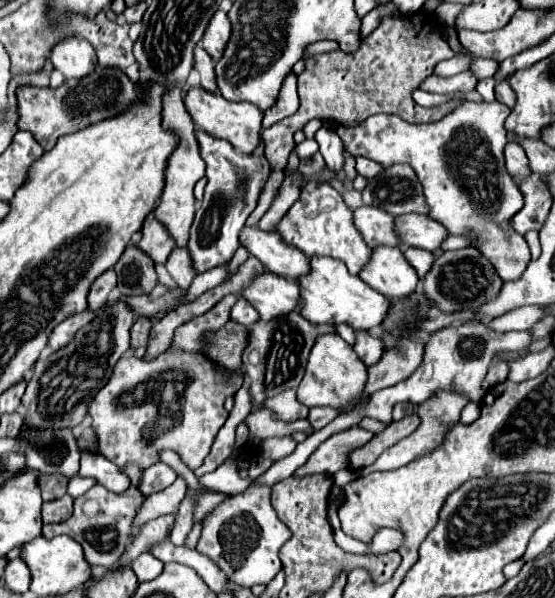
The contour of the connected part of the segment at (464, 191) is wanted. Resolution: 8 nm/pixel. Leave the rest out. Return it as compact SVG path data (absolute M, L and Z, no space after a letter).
M463 100L461 104L457 104L449 114L445 114L437 122L409 124L399 116L375 114L353 128L337 126L335 132L339 134L345 150L351 156L371 158L371 160L383 164L385 168L395 162L409 164L417 172L419 182L423 186L423 194L425 194L425 200L429 206L429 216L435 218L437 222L443 222L443 226L447 226L449 234L471 234L477 240L475 246L479 250L483 250L483 254L487 254L487 258L491 258L491 264L499 270L499 276L503 280L515 280L527 268L531 254L529 254L529 246L527 246L525 238L521 234L515 234L507 226L509 218L523 208L523 194L521 194L519 186L513 182L513 178L509 176L509 172L505 168L505 158L503 158L503 148L509 142L503 122L509 112L511 110L501 102Z

